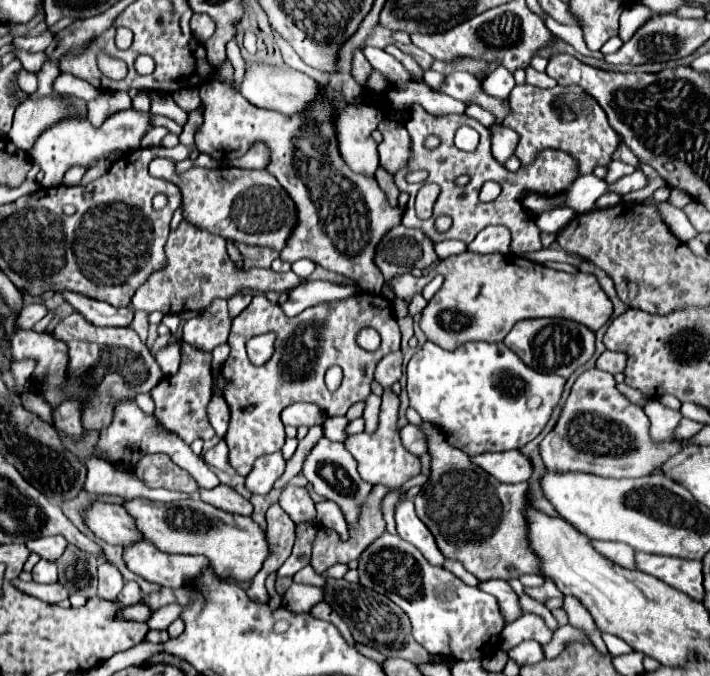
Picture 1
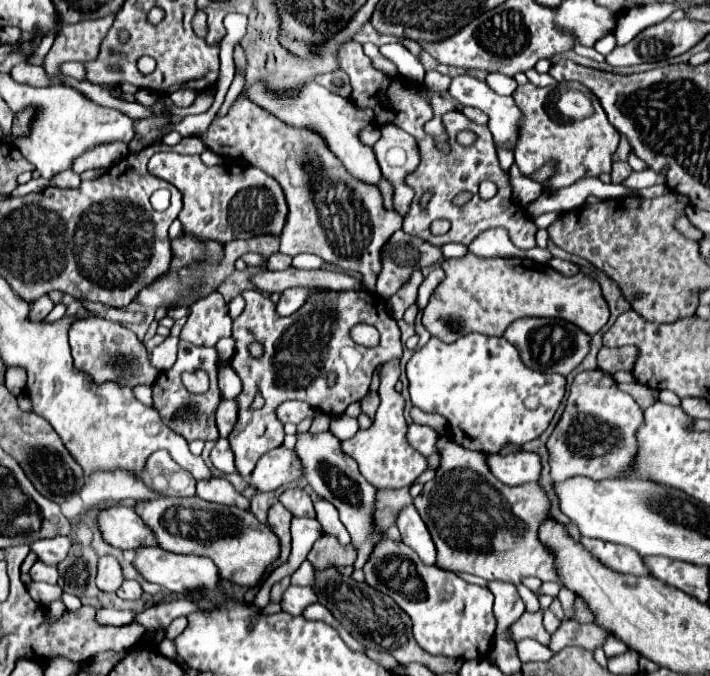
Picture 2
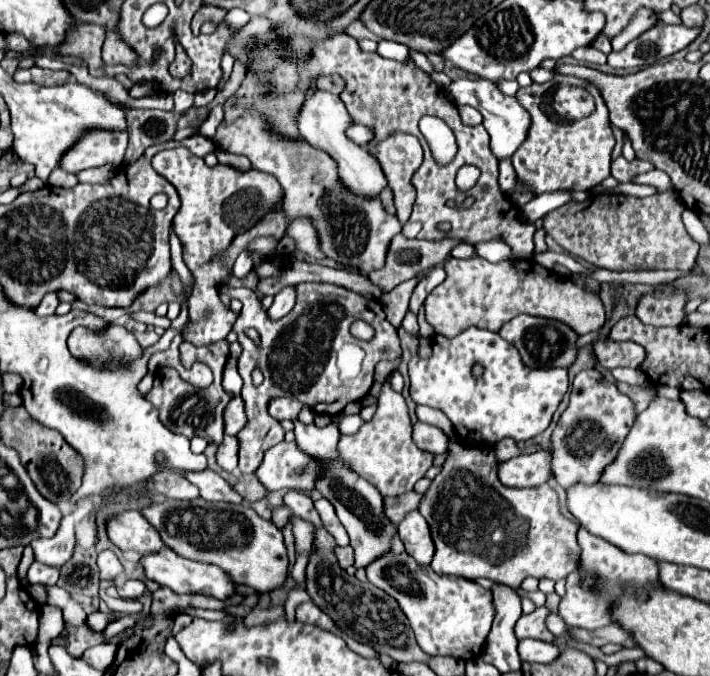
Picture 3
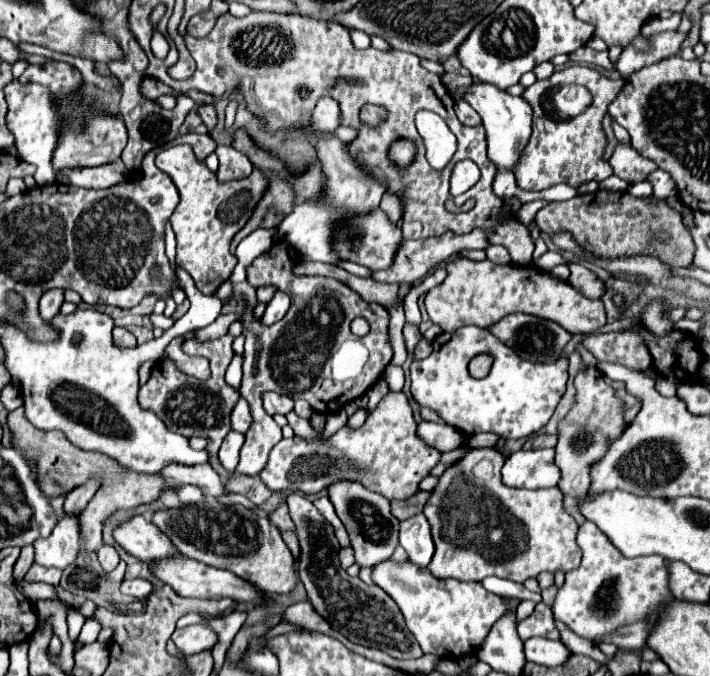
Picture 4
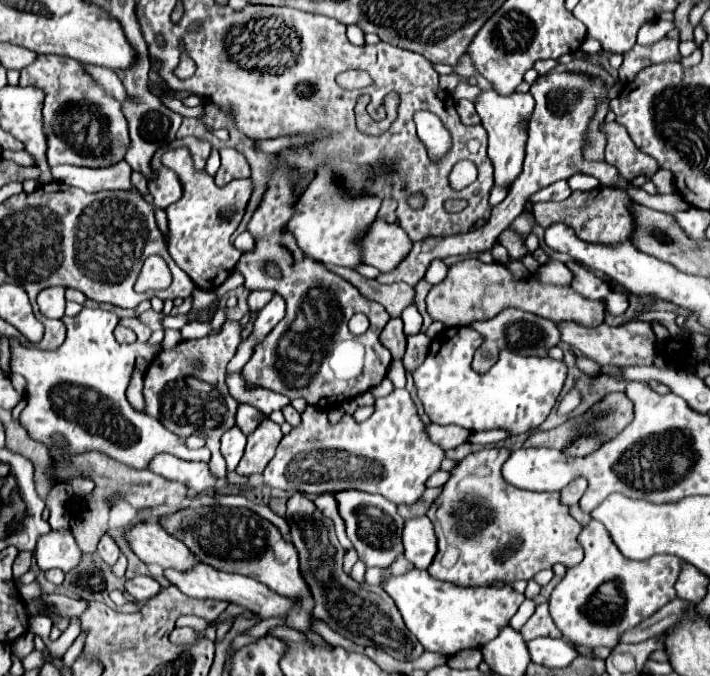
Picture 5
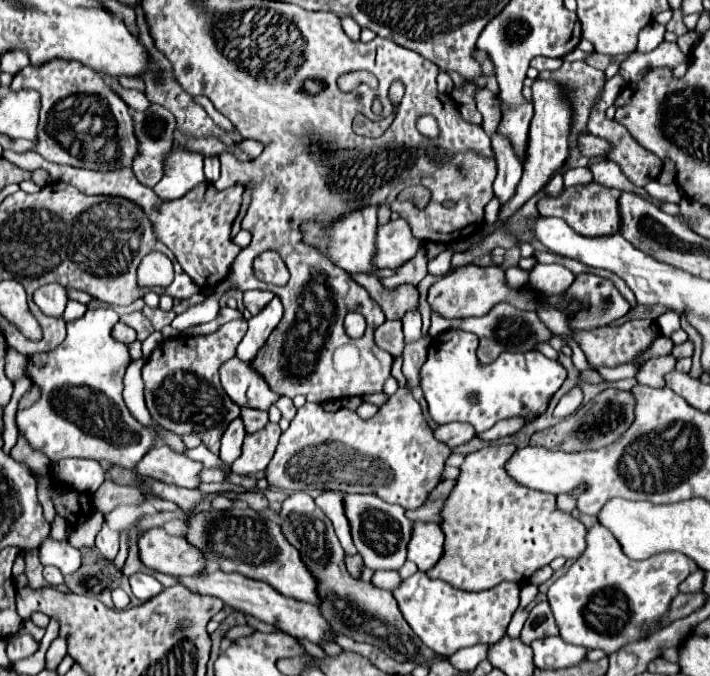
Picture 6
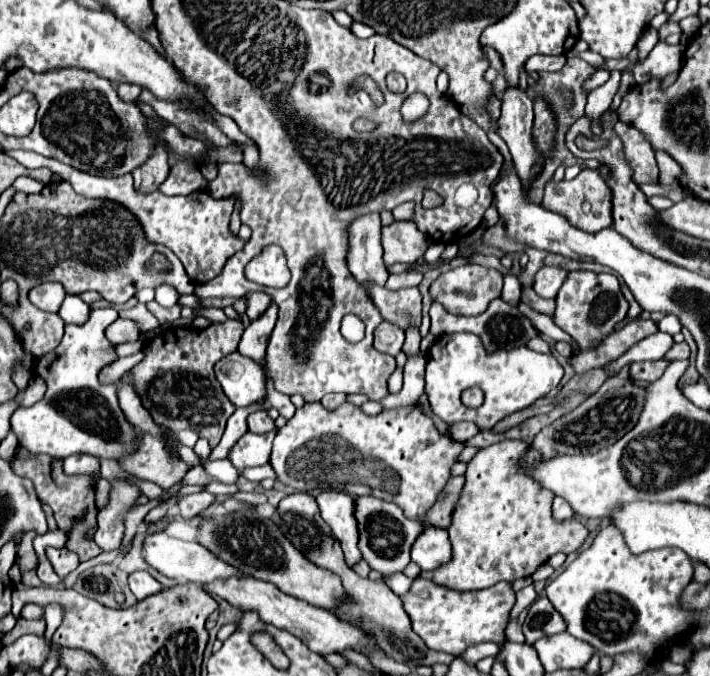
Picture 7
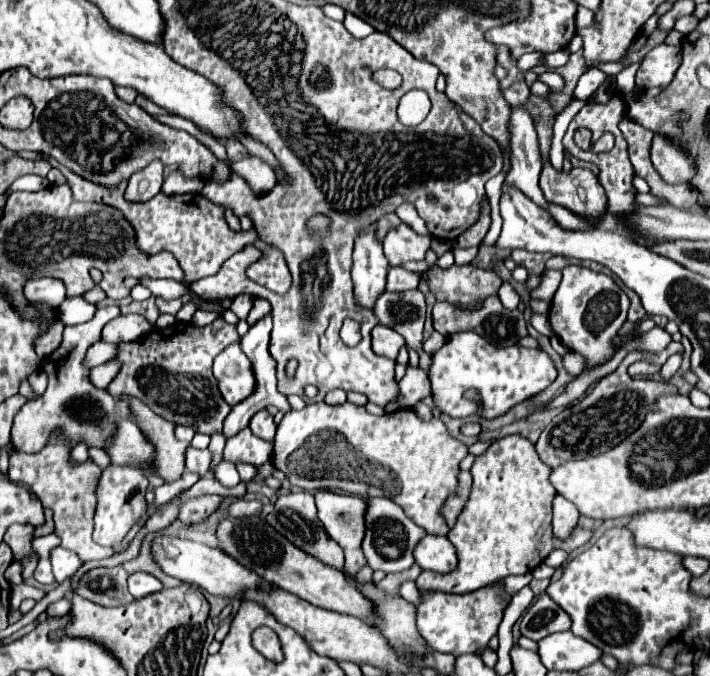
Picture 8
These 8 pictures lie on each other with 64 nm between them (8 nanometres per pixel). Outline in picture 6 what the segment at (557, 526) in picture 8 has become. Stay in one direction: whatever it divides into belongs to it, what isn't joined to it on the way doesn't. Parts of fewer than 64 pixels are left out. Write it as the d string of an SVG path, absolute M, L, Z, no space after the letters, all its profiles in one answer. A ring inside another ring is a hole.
M560 494L556 498L556 504L558 504L560 512L572 512L576 508L576 498L572 494Z

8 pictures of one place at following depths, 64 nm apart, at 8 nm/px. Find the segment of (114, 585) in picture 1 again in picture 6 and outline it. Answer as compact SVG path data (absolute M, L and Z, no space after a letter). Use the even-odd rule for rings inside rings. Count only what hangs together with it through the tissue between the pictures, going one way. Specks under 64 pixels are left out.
M104 522L102 530L98 532L96 536L96 548L98 552L106 558L106 560L114 560L116 554L118 554L118 538L120 538L120 532L114 532L108 528L108 524Z

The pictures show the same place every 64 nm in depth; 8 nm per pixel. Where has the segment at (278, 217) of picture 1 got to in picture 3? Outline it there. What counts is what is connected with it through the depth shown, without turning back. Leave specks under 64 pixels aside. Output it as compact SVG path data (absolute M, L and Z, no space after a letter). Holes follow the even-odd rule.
M184 146L174 148L174 150L162 150L162 152L158 152L152 158L152 166L156 170L160 170L160 176L164 176L172 186L176 186L176 190L180 194L182 206L180 206L180 210L174 216L174 222L172 222L174 226L172 228L174 228L176 236L180 238L180 244L182 244L182 260L186 262L188 270L192 272L192 276L196 280L194 292L188 298L188 310L190 310L192 324L184 330L182 338L188 340L188 342L192 342L192 344L196 344L196 346L212 344L216 340L226 338L228 332L232 330L236 318L238 318L238 314L232 312L230 308L224 308L224 304L218 298L218 284L222 284L224 280L230 278L230 268L228 268L228 264L224 260L224 252L228 250L228 246L230 246L230 242L232 242L234 236L246 232L272 206L280 204L282 188L280 188L278 180L272 174L266 174L266 172L260 172L260 170L250 170L250 172L242 174L242 172L236 172L234 168L228 168L228 166L222 166L222 164L216 164L214 168L210 168L210 166L206 166L206 162L202 158L194 156Z

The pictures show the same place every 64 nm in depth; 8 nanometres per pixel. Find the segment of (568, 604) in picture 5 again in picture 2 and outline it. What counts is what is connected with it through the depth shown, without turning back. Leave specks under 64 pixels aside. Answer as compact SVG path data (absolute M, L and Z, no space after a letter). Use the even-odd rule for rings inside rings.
M580 536L580 544L594 558L598 558L606 568L618 574L650 576L650 570L644 564L644 558L638 552L632 552L632 548L624 548L620 544L612 544L612 542L598 540L598 538L586 538L586 536ZM576 596L576 600L574 600L574 620L580 624L596 622L596 614L590 610L588 604L584 604L584 598L580 598L580 596Z

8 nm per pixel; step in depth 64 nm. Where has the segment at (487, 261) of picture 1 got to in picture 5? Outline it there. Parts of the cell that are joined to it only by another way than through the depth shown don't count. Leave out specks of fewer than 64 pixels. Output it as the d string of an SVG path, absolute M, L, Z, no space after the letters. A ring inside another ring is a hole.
M462 260L450 266L448 276L428 292L426 304L432 320L440 320L446 326L466 326L474 320L488 320L496 316L500 308L508 306L534 312L556 322L572 320L584 326L598 326L604 322L604 304L582 298L570 286L544 286L534 276L528 276L526 280L514 280L506 266L498 262L484 264L480 260Z

